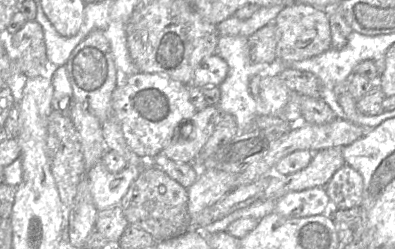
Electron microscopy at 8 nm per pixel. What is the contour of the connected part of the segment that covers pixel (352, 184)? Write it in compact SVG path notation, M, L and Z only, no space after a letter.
M344 164L331 177L325 190L333 209L350 209L361 205L363 178L348 164Z

